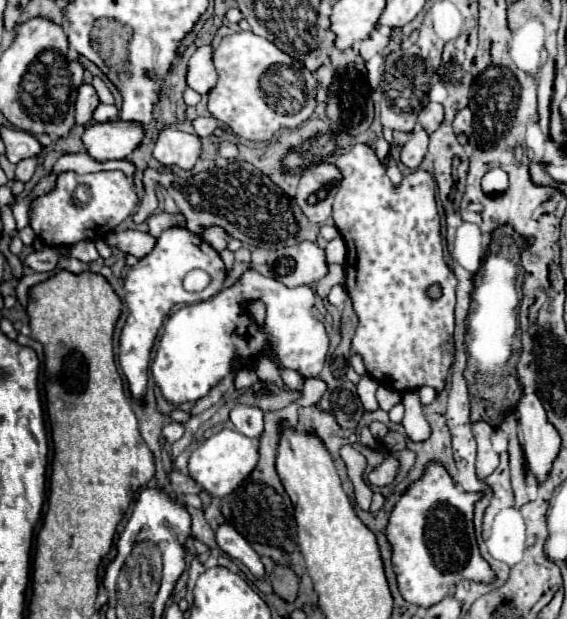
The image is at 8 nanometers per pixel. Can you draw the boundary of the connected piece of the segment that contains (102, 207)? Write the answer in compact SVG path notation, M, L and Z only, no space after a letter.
M96 172L96 174L58 174L58 182L50 194L42 194L30 210L30 226L46 246L72 246L80 240L104 240L114 232L136 208L138 196L134 182L124 172Z

